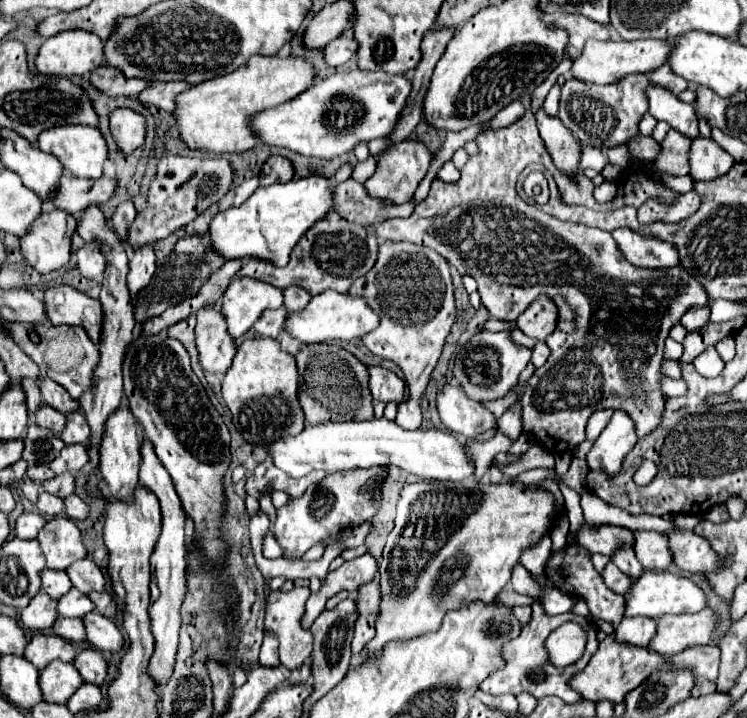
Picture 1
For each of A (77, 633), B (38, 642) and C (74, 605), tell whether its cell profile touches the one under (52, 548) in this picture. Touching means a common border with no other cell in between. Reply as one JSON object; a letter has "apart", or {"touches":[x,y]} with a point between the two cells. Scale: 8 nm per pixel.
{"A":"apart","B":"apart","C":"apart"}

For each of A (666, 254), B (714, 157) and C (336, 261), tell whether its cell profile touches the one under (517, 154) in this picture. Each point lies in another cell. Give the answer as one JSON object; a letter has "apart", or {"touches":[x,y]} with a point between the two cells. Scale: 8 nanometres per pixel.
{"A":{"touches":[634,263]},"B":{"touches":[689,156]},"C":{"touches":[376,234]}}

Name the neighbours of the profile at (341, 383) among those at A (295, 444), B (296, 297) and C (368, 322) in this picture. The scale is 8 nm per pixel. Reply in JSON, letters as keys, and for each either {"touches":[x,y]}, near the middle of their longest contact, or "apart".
{"A":{"touches":[340,420]},"B":"apart","C":{"touches":[317,343]}}

